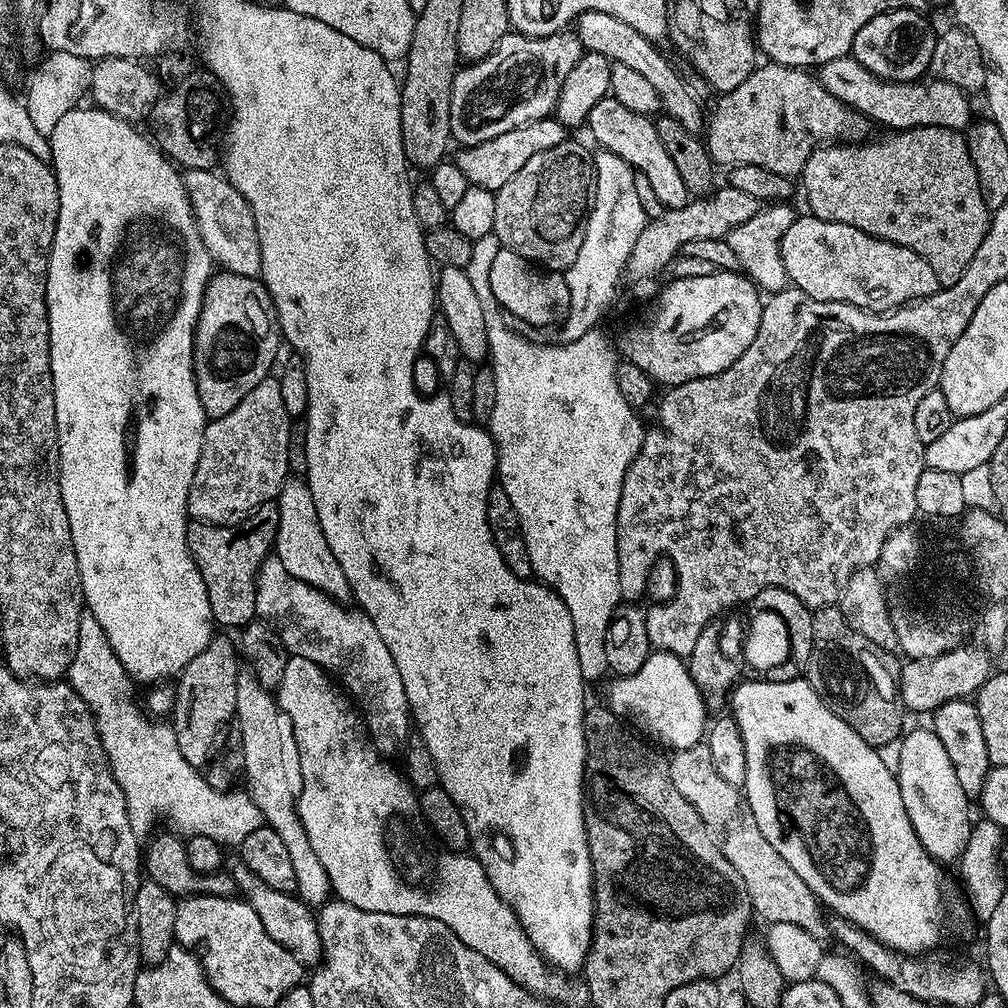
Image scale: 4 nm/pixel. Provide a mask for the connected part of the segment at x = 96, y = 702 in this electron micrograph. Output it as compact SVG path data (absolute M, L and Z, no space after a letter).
M87 610L78 622L78 650L74 650L74 662L68 667L66 683L92 711L108 765L118 786L122 786L130 826L137 838L147 837L159 820L165 820L169 824L165 825L181 837L205 836L225 846L239 846L264 824L263 814L254 806L247 791L214 790L210 782L206 782L203 771L182 758L171 723L155 724L151 715L140 713L139 706L132 701L133 681L122 662L118 662L118 654L114 654L106 630L98 626L98 618Z

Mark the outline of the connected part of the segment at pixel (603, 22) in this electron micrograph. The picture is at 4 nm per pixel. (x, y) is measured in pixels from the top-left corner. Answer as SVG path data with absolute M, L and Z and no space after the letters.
M584 12L576 17L574 21L574 35L580 40L585 52L603 52L612 64L631 66L638 74L643 74L658 90L661 109L667 115L673 116L686 130L699 133L705 127L706 116L700 112L700 104L688 93L686 85L680 81L678 73L672 69L672 64L659 52L657 45L653 41L647 40L634 26L622 22L622 18L614 18L614 14L602 14L601 12Z

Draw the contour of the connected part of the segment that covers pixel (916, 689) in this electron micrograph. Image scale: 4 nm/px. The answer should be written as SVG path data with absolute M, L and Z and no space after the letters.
M953 646L942 654L931 656L929 660L909 659L907 662L904 662L908 664L901 666L900 676L898 672L898 699L909 713L922 714L922 712L925 712L925 714L928 714L951 700L971 697L980 691L981 686L983 686L983 684L988 681L988 677L992 675L994 671L992 660L993 657L987 649L979 646L973 646L973 648Z

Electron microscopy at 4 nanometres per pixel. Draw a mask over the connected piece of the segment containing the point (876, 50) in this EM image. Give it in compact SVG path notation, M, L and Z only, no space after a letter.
M892 8L889 12L878 14L858 30L858 34L852 43L851 55L856 57L866 70L870 70L875 76L881 76L883 80L918 80L931 69L932 55L936 45L937 33L932 32L928 25L927 15L924 12L916 12L912 8Z

